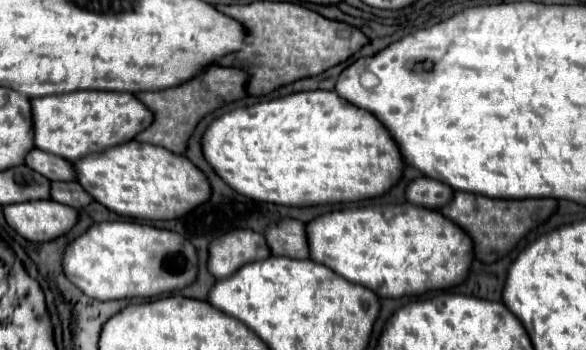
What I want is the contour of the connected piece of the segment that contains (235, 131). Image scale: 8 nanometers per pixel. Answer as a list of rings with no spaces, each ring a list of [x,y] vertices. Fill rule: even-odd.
[[[334,91],[292,93],[274,101],[234,109],[208,127],[202,151],[214,171],[238,193],[256,201],[290,207],[352,203],[380,197],[400,181],[406,167],[400,147],[386,127],[370,111],[356,109]]]

